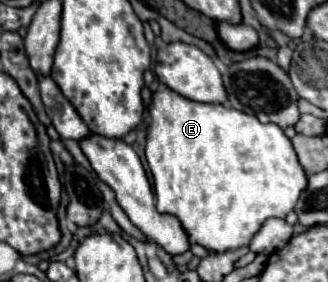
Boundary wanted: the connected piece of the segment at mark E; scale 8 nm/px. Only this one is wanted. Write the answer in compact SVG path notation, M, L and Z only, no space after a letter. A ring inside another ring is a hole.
M160 88L152 96L146 160L154 178L158 212L176 216L188 240L210 252L226 252L248 246L268 218L286 218L308 186L308 176L296 156L296 150L278 124L262 124L254 118L254 114L222 104L194 102L182 98L170 88Z

